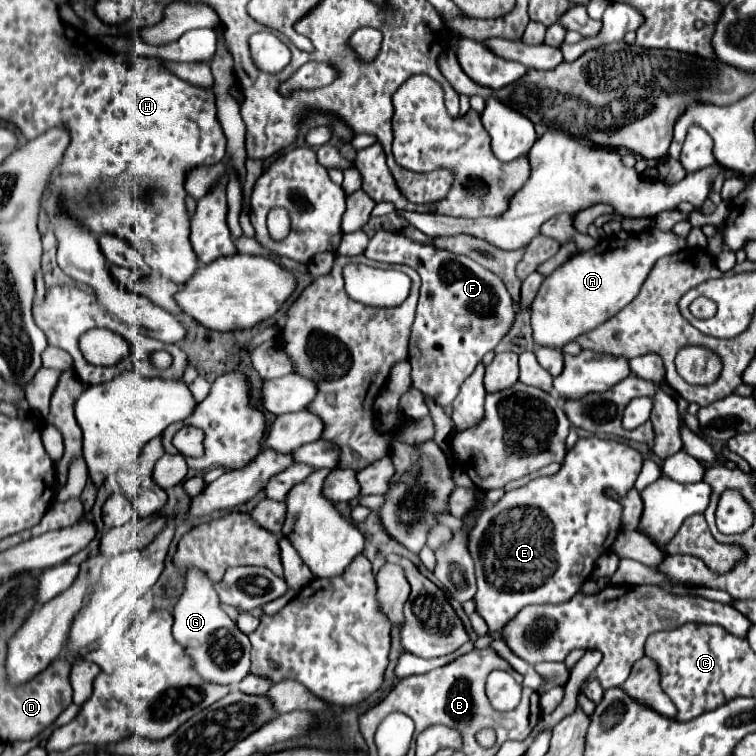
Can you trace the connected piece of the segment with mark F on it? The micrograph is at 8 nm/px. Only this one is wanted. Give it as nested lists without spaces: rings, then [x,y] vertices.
[[[378,231],[364,255],[382,263],[410,265],[422,277],[420,309],[416,311],[408,347],[412,385],[432,397],[440,407],[452,405],[462,381],[504,339],[514,323],[514,303],[502,279],[470,257],[454,255],[434,245],[420,245],[390,231]]]

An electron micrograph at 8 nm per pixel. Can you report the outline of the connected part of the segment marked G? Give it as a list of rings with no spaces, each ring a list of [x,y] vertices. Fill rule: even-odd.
[[[188,569],[184,573],[184,593],[174,607],[174,639],[188,653],[192,667],[204,681],[216,685],[236,685],[250,673],[250,639],[244,635],[228,613],[220,607],[220,599],[214,585],[198,569]]]

